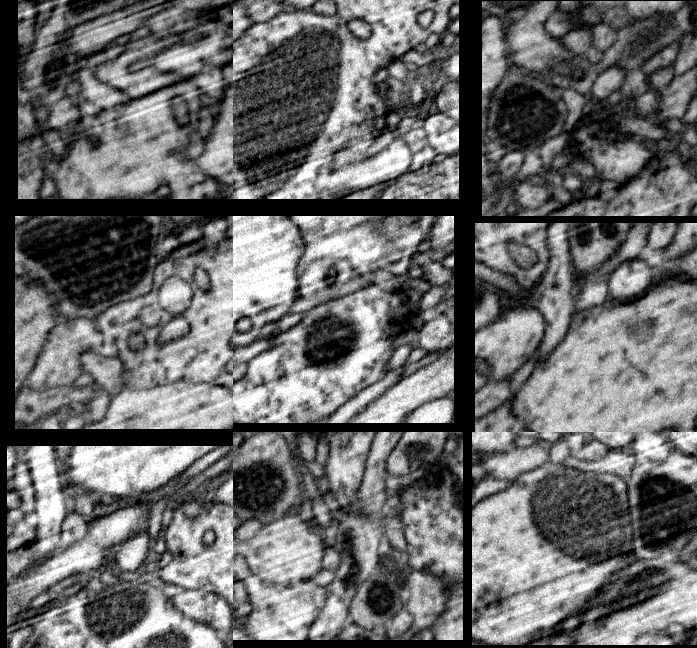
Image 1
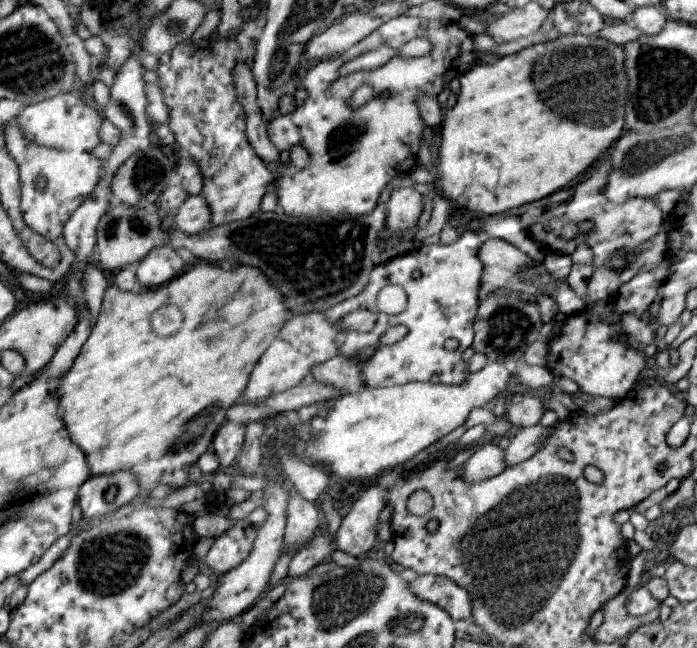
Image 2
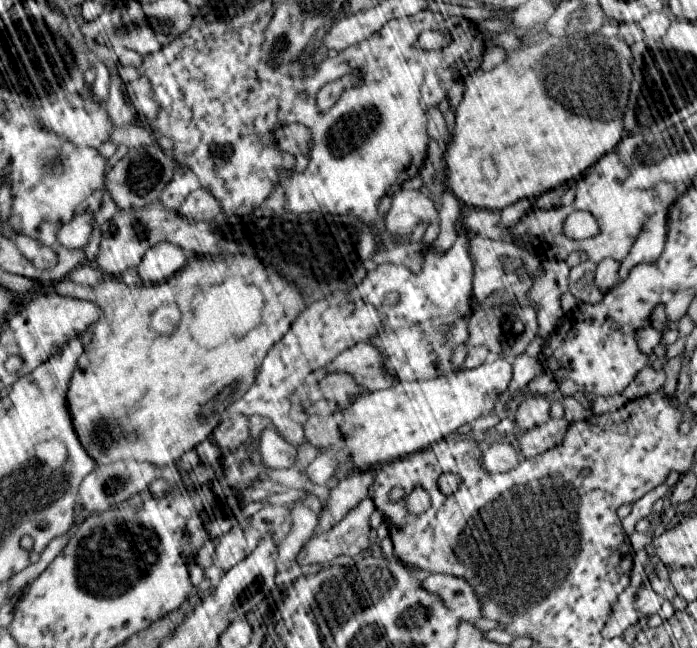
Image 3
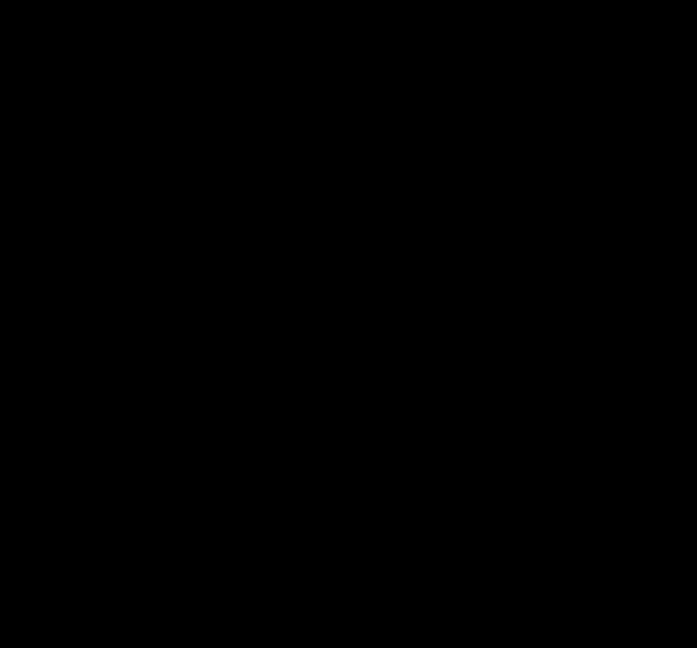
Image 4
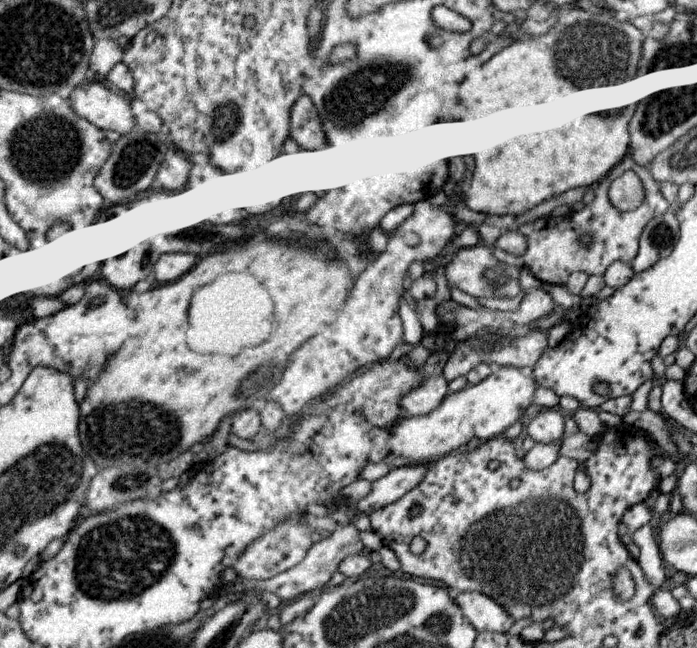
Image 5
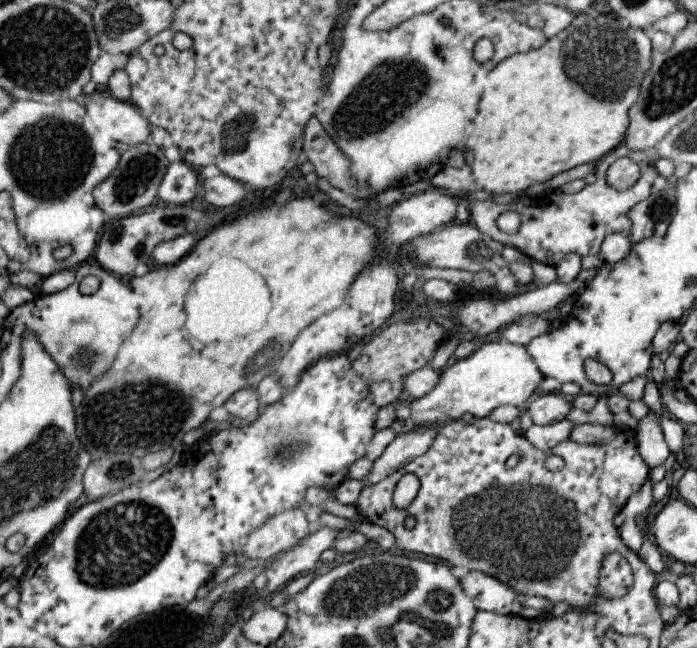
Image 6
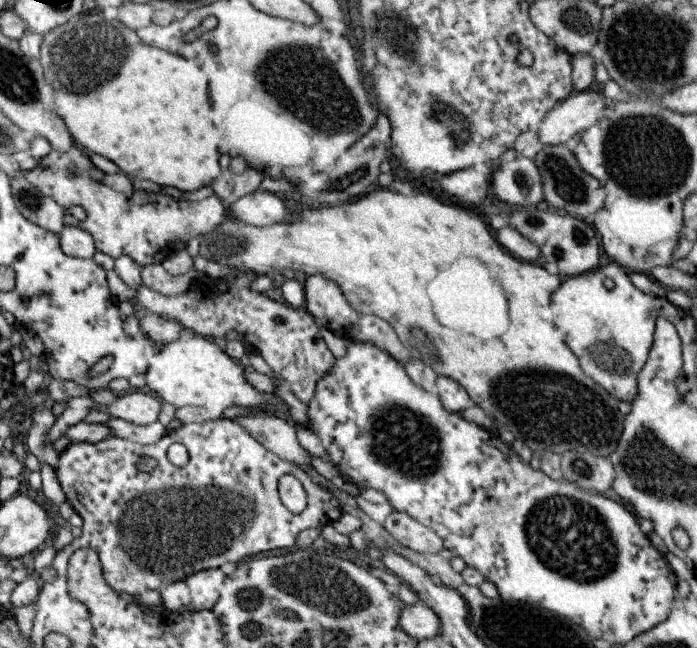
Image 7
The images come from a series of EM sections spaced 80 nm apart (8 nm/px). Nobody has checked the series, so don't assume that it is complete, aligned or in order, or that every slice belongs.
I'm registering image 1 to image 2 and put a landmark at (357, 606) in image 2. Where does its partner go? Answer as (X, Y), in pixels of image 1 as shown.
(131, 619)

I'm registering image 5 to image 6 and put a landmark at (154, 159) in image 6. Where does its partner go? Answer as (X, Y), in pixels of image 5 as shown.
(149, 144)

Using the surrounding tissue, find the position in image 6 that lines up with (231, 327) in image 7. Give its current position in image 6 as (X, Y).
(465, 327)

